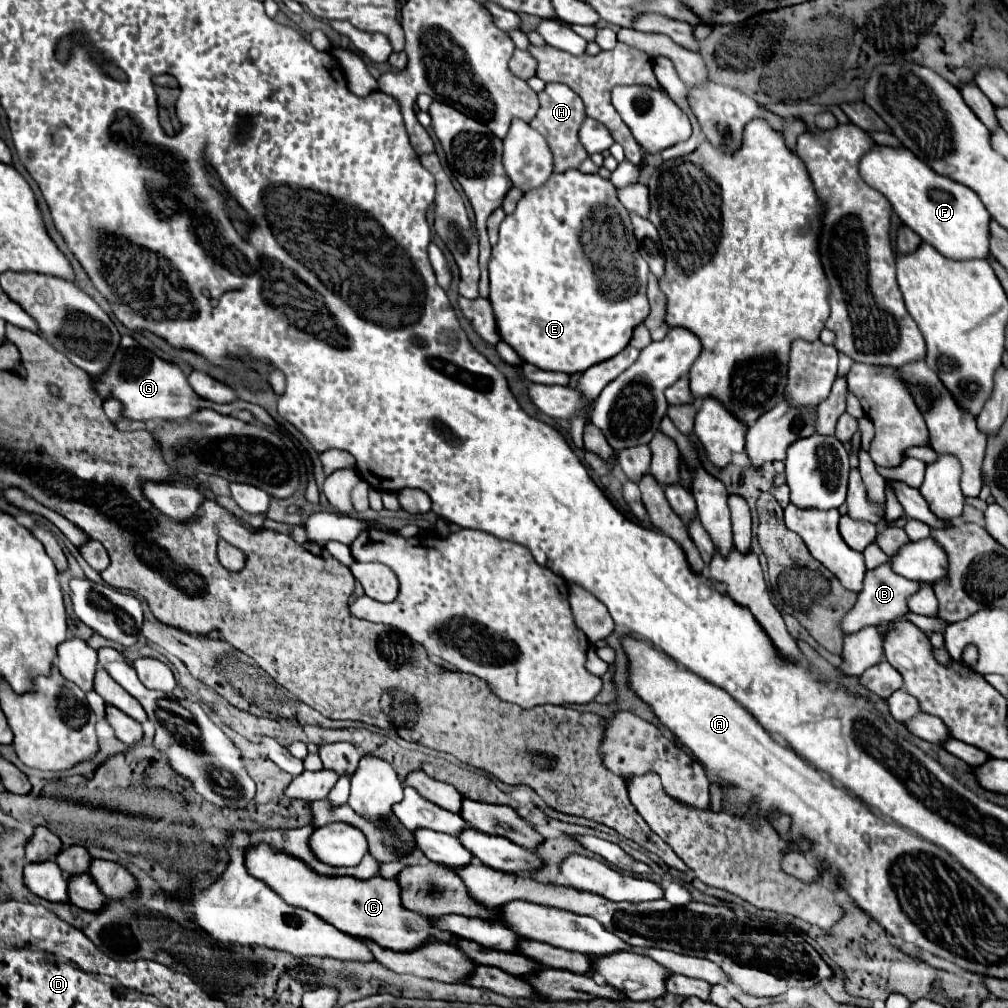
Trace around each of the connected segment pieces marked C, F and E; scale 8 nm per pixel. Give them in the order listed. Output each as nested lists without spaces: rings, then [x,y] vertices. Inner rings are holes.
[[[257,845],[247,851],[247,869],[253,877],[265,881],[287,903],[313,911],[339,931],[369,939],[383,949],[409,953],[425,947],[431,941],[453,945],[457,939],[455,933],[439,929],[427,917],[405,909],[401,903],[399,883],[395,879],[371,877],[361,881],[355,877],[317,877],[315,871],[309,871],[303,865],[303,861],[287,857],[285,853],[275,853],[267,845]]]
[[[873,147],[859,161],[861,179],[883,193],[899,219],[923,241],[955,261],[989,257],[989,219],[981,199],[961,183],[937,175],[907,147]]]
[[[569,169],[565,173],[553,173],[547,185],[543,185],[543,189],[531,189],[531,193],[525,193],[519,199],[513,215],[511,217],[507,215],[503,219],[499,229],[499,241],[493,247],[491,261],[489,261],[489,301],[493,307],[493,315],[495,315],[495,323],[501,339],[517,351],[521,361],[537,365],[539,369],[545,369],[545,371],[561,371],[561,373],[575,375],[575,373],[587,371],[589,367],[601,361],[615,357],[621,349],[627,347],[633,335],[633,329],[639,323],[643,323],[643,319],[649,315],[649,301],[645,297],[647,275],[649,275],[647,261],[639,255],[639,243],[635,241],[629,213],[627,209],[623,209],[623,205],[615,197],[615,185],[599,175],[585,175],[585,173],[579,173],[577,169]]]

